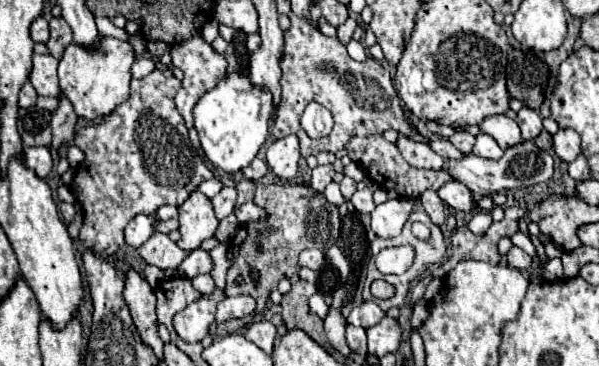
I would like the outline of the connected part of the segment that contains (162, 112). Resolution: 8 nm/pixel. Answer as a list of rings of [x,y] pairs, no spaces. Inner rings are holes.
[[[154,69],[142,79],[132,79],[130,97],[126,103],[118,105],[102,125],[86,125],[76,133],[74,145],[86,153],[84,163],[76,169],[74,181],[70,183],[70,189],[84,211],[80,241],[100,257],[110,257],[124,245],[124,227],[138,213],[154,213],[154,209],[162,205],[178,207],[194,189],[198,189],[202,181],[214,177],[194,151],[182,115],[174,105],[178,85],[180,81],[176,77],[166,77],[160,69]]]

